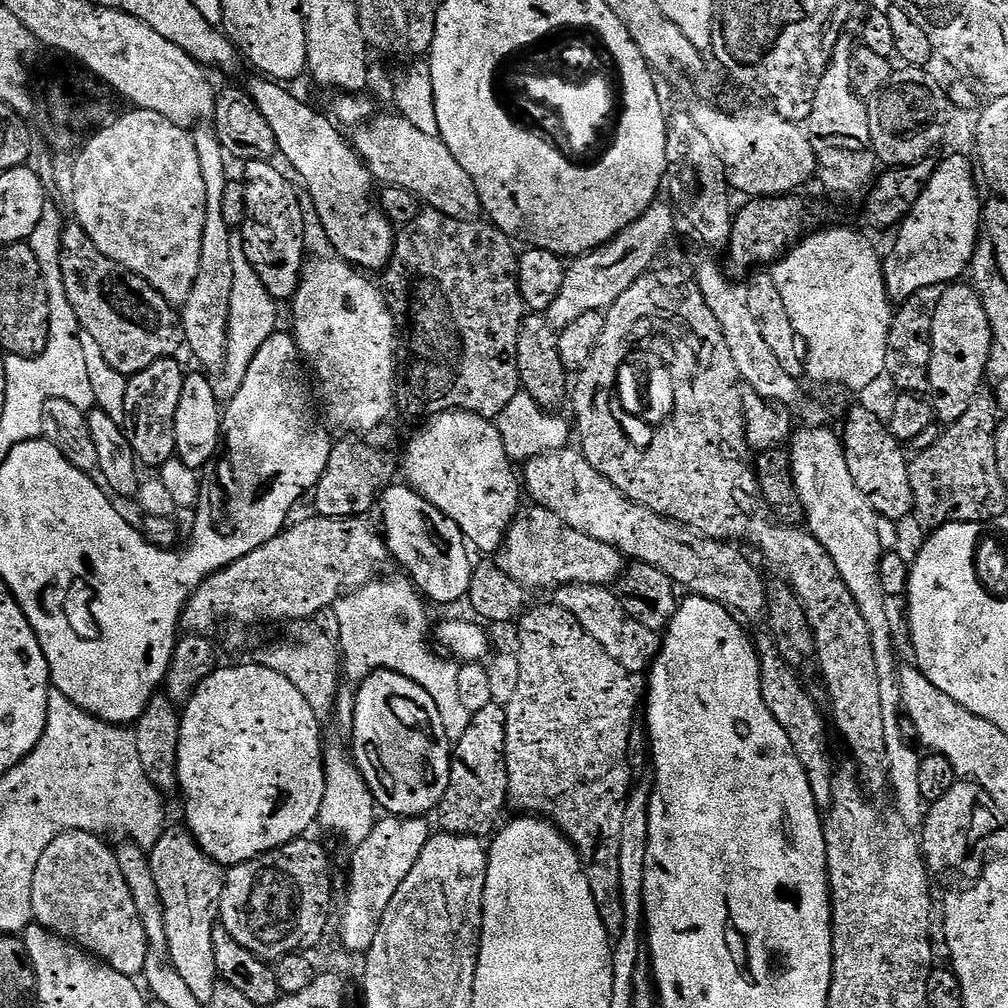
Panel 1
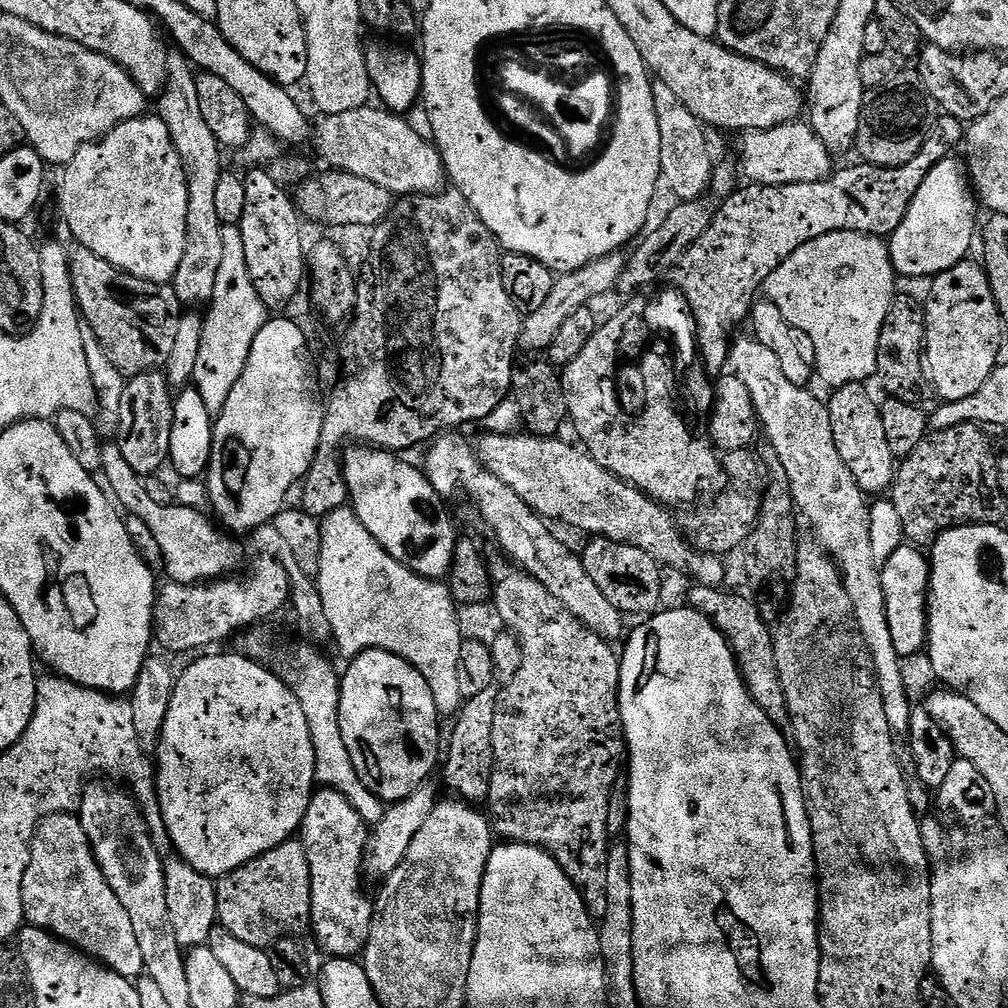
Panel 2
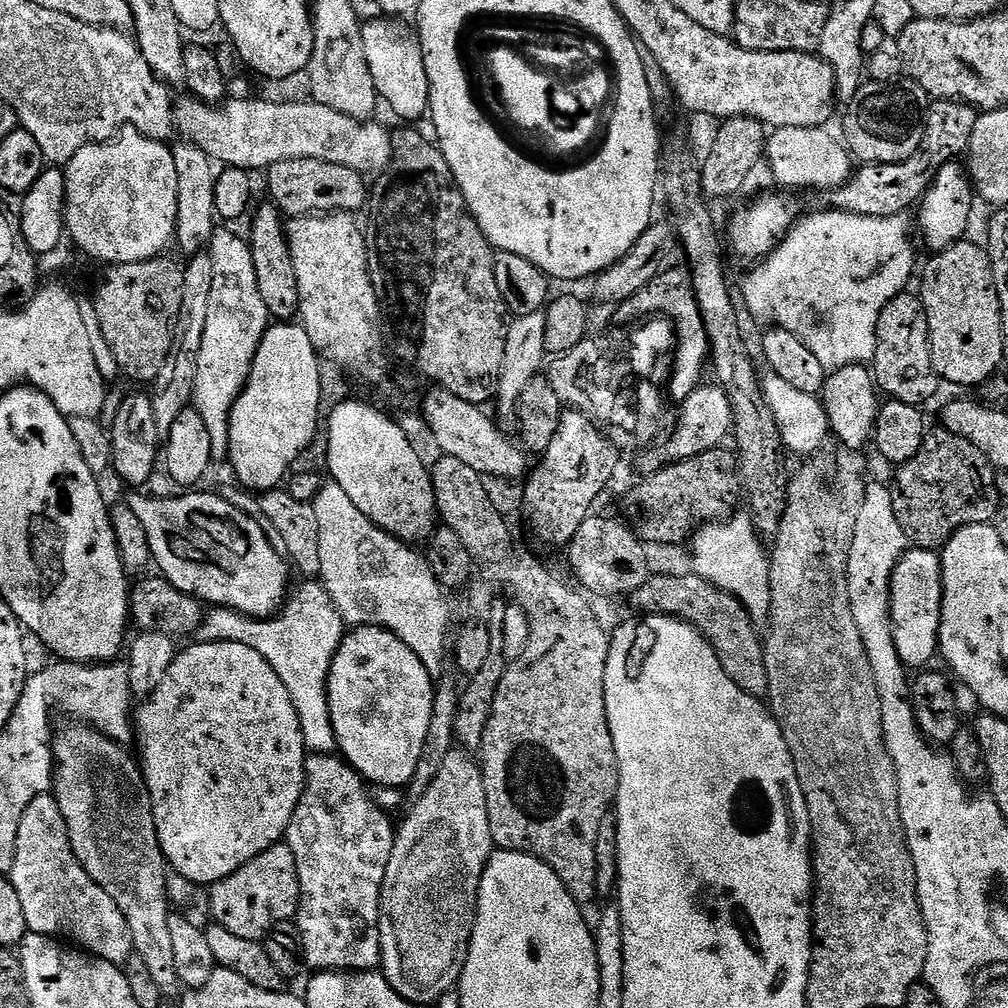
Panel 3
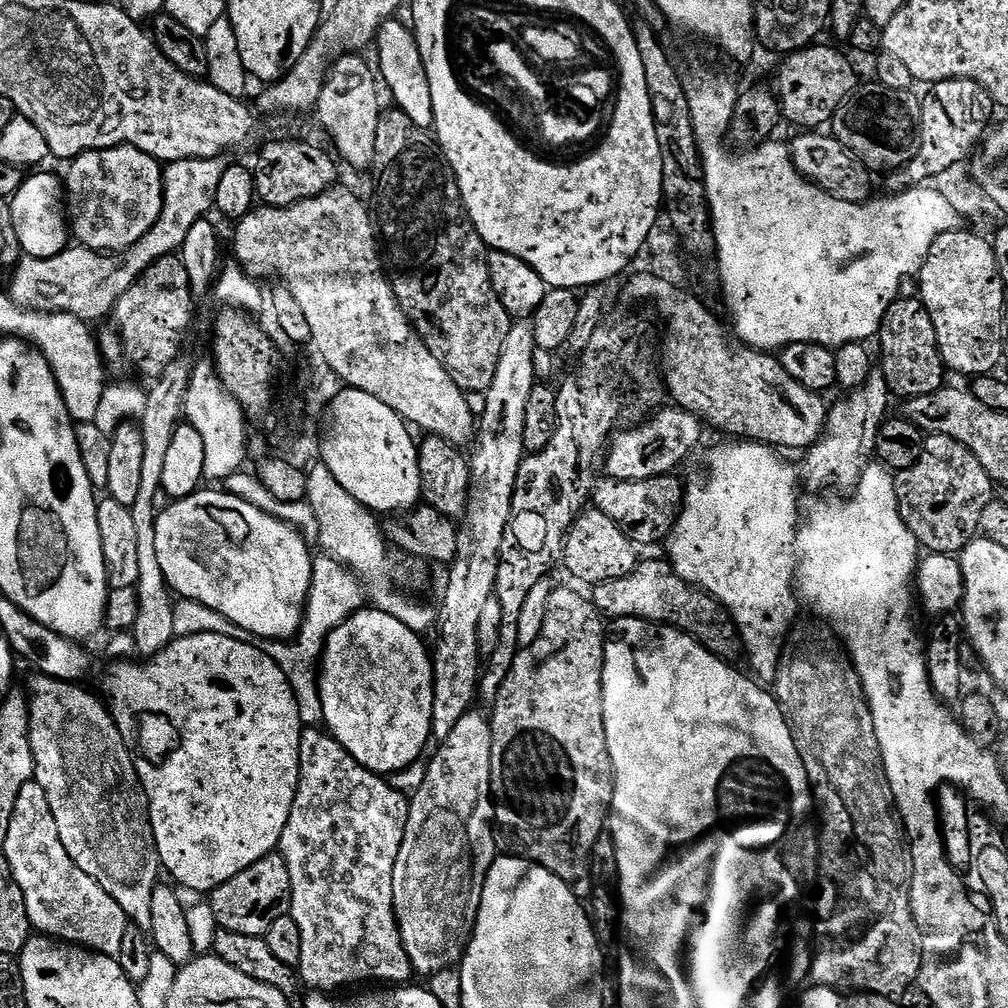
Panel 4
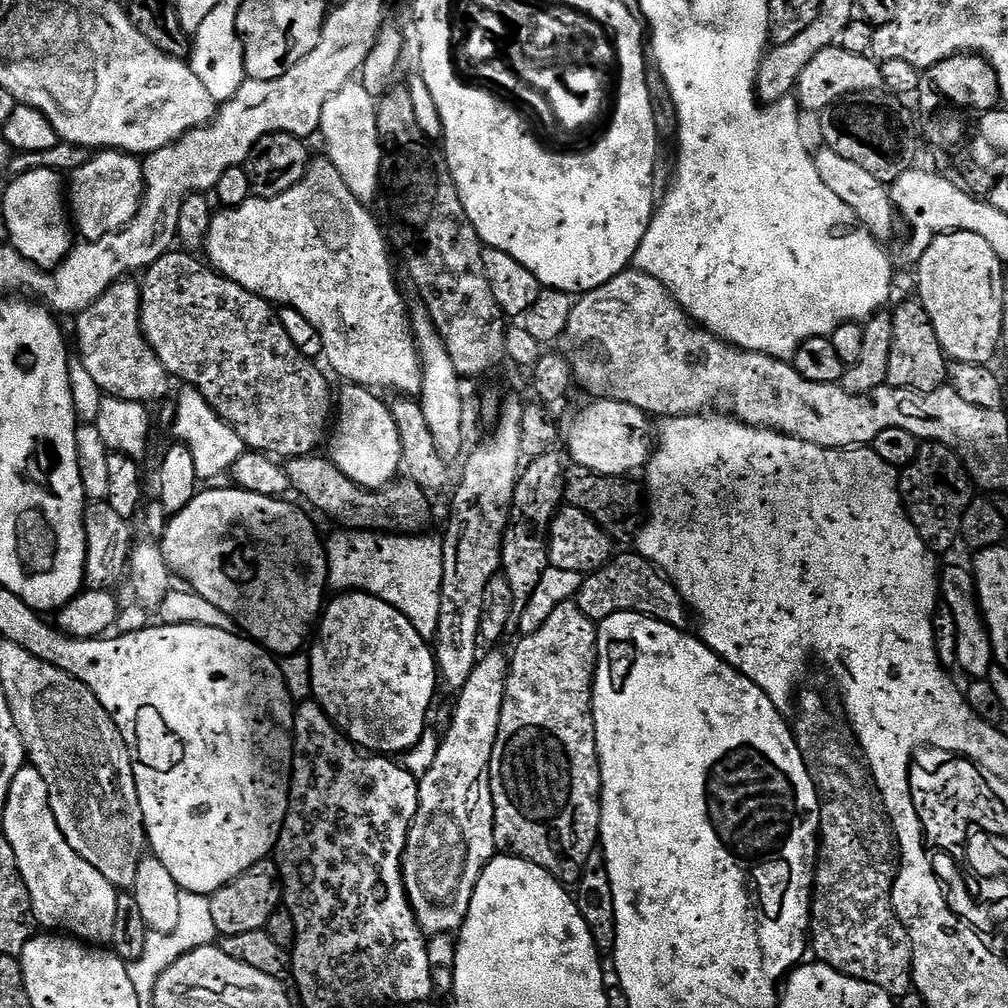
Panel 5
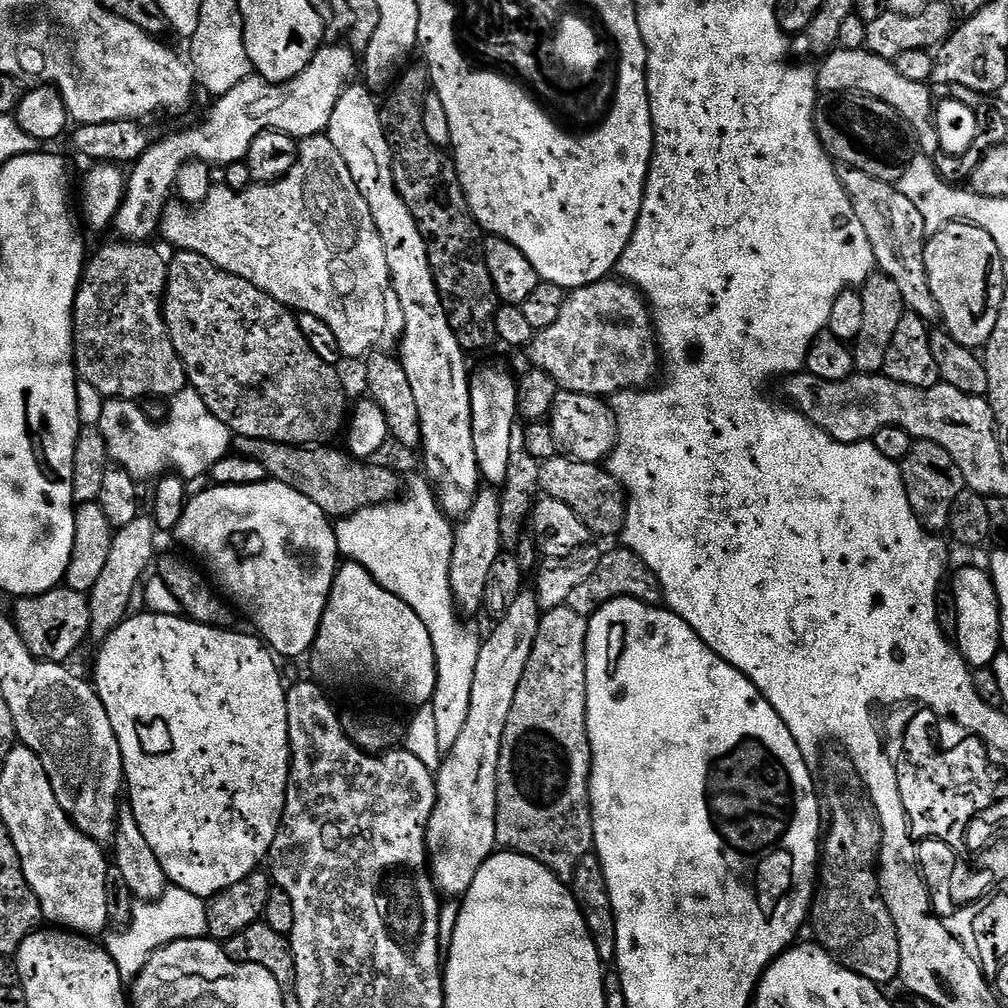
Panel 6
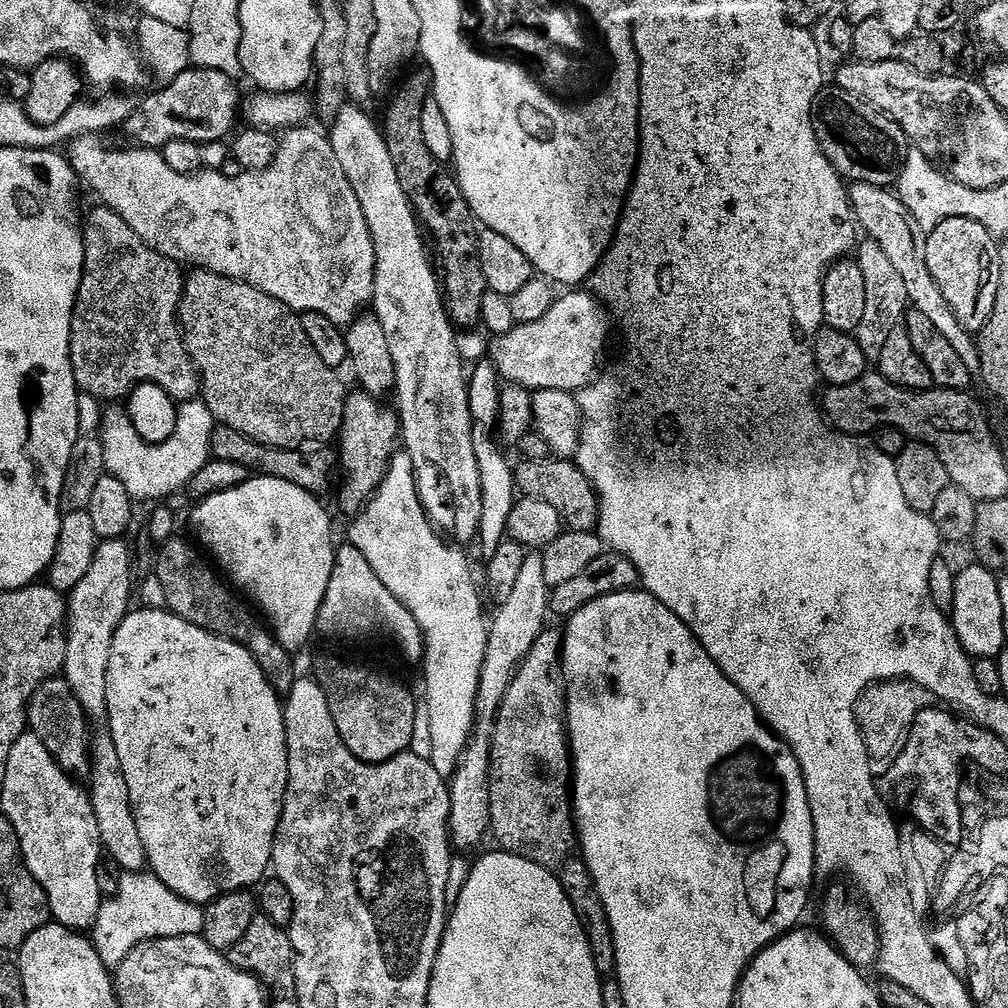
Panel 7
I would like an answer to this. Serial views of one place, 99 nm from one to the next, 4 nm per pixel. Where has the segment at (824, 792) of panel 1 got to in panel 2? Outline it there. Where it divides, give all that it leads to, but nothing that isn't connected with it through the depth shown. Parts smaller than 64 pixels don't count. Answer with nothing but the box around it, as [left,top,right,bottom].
[686,583,787,721]

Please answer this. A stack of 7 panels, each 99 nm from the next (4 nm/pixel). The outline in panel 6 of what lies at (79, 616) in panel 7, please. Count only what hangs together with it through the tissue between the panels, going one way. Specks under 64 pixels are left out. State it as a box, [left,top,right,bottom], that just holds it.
[88,514,158,637]

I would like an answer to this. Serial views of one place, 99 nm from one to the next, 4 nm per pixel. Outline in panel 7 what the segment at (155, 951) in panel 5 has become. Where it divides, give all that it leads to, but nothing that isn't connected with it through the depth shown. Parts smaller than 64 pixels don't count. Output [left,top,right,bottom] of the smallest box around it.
[90,874,204,970]

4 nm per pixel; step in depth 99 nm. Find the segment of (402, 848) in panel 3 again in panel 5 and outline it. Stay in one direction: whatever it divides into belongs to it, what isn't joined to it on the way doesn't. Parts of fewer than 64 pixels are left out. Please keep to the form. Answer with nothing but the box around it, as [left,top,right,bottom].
[402,650,508,934]

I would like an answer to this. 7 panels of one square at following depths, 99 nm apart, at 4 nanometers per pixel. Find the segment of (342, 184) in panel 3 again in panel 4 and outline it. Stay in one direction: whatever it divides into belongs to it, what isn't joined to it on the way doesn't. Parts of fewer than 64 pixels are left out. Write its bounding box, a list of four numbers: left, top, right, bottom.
[254,140,337,208]

